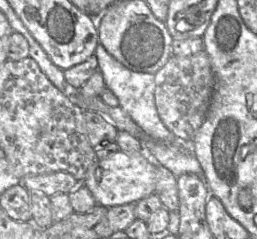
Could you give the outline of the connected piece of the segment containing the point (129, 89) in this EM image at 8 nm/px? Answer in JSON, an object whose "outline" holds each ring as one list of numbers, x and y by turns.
{"outline":[[100,44,97,45,94,56,97,58,98,68,103,75,106,88,117,97,123,111,149,136,149,140,143,144,143,152,154,161,156,166,167,168,177,178,186,173,193,173,207,186,204,171,194,154,193,142,176,137,159,117,155,104,155,75,127,68]]}

